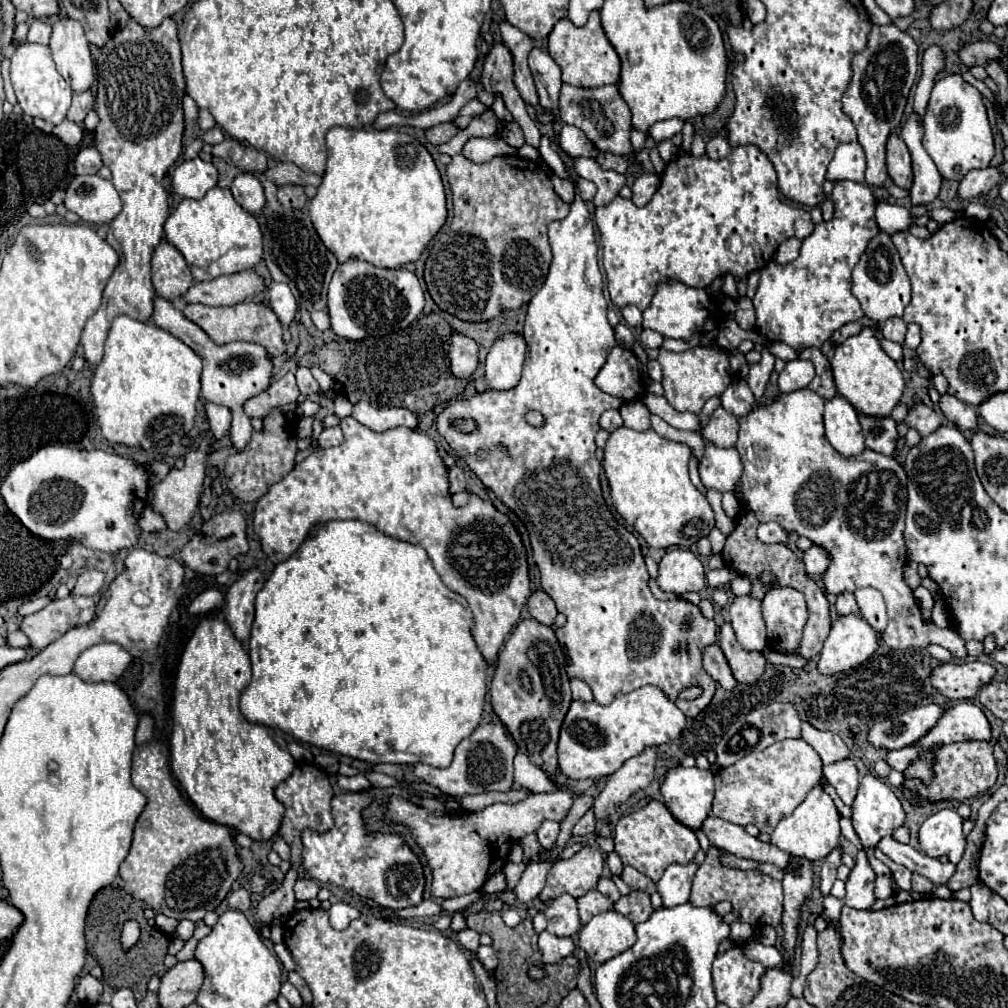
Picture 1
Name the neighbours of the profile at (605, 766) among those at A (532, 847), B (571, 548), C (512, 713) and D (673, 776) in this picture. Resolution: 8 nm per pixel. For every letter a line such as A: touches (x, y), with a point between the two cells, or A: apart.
A: apart
B: touches (639, 688)
C: touches (559, 734)
D: apart

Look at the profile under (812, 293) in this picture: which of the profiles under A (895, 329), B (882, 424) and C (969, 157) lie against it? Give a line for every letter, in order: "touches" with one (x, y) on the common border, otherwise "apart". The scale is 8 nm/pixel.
A: apart
B: apart
C: apart

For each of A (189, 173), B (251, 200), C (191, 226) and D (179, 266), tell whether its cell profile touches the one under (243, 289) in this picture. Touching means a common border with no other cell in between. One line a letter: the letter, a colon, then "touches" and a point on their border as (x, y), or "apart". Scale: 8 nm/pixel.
A: apart
B: apart
C: touches (224, 274)
D: touches (187, 290)

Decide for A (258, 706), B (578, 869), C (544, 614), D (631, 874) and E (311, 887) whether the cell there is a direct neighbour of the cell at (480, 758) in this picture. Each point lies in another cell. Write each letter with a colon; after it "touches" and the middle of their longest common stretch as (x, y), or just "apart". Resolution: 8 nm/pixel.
A: touches (453, 752)
B: apart
C: apart
D: apart
E: apart

